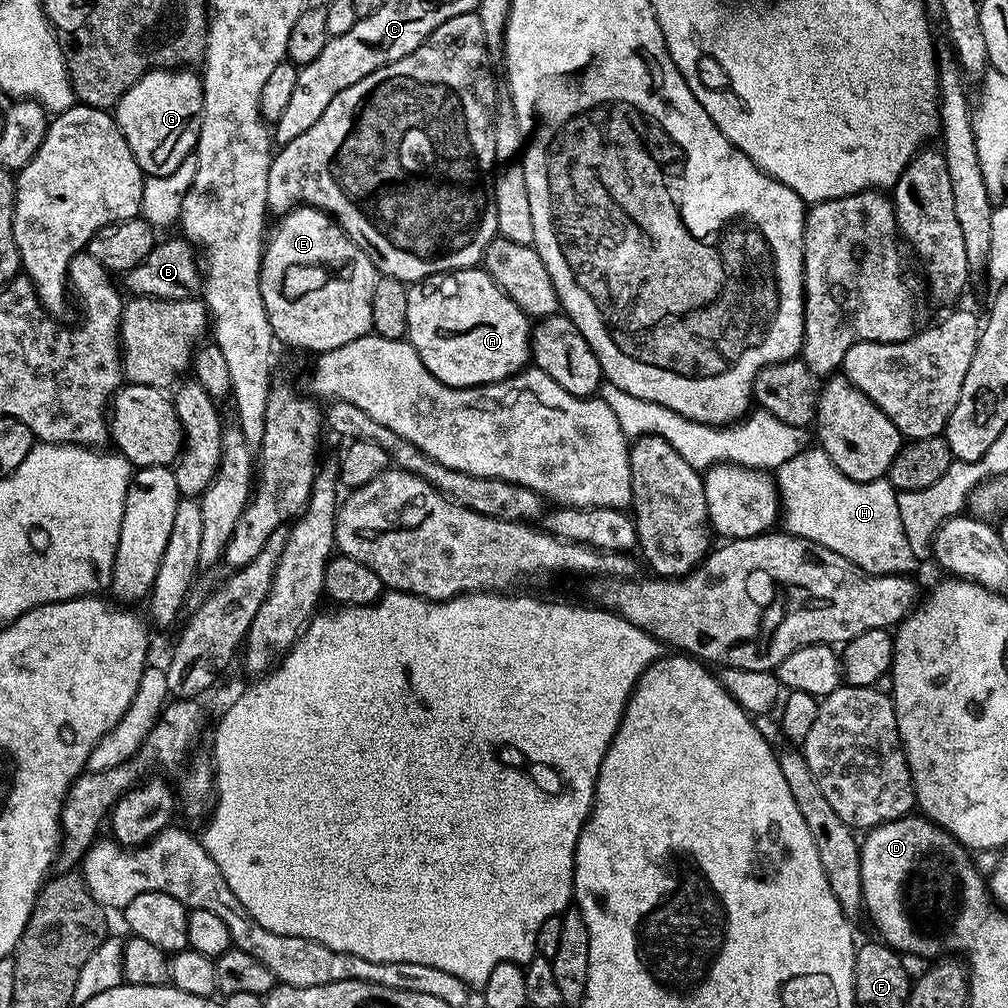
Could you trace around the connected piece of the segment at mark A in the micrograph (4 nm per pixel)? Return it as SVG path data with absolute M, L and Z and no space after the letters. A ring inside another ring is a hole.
M483 267L460 268L456 272L439 272L411 285L406 302L408 343L414 346L418 358L442 382L451 388L473 388L479 384L497 384L508 376L515 376L529 363L532 330L530 317L519 308Z

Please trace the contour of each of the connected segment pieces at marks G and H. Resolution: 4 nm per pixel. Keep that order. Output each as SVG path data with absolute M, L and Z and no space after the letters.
M156 68L153 72L146 73L116 104L114 115L116 125L122 130L134 158L138 162L140 171L145 177L171 174L178 170L187 156L193 155L196 143L200 137L202 114L204 113L204 81L192 70L184 68Z
M807 446L779 466L774 479L783 510L782 524L789 535L826 546L828 550L841 554L847 561L854 562L859 569L875 576L909 575L918 566L900 518L897 502L899 492L886 478L876 479L874 482L854 482L834 466L825 451L818 446Z

